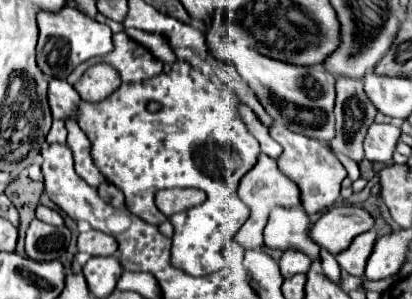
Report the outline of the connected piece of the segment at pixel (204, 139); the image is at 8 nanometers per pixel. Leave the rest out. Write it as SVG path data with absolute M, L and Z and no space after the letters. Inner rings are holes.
M177 60L169 72L163 72L157 78L139 84L121 84L109 98L95 104L83 100L79 108L77 124L91 140L91 154L97 168L111 184L123 190L133 214L149 224L161 224L163 212L159 212L159 208L155 206L155 194L163 188L199 188L207 194L207 200L203 204L167 218L177 230L177 234L173 234L171 262L191 276L203 276L221 270L225 262L217 260L217 252L221 254L221 248L229 240L233 240L235 228L241 228L249 218L249 208L237 196L237 184L241 176L245 176L257 162L259 142L251 136L251 132L239 118L237 104L239 100L233 92L219 90L209 82L207 76L191 68L187 62ZM149 100L159 102L161 110L149 112Z

